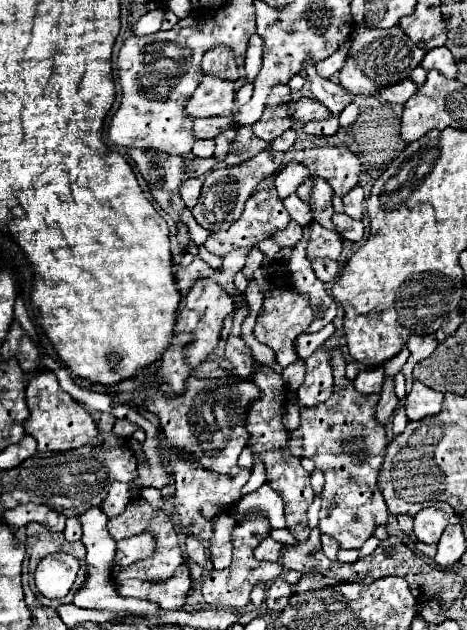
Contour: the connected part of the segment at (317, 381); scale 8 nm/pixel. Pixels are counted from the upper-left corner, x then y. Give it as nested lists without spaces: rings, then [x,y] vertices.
[[[332,335],[324,347],[306,359],[306,379],[296,391],[300,407],[316,407],[332,395],[332,367],[328,365],[328,349],[338,347],[338,343],[340,337]]]

